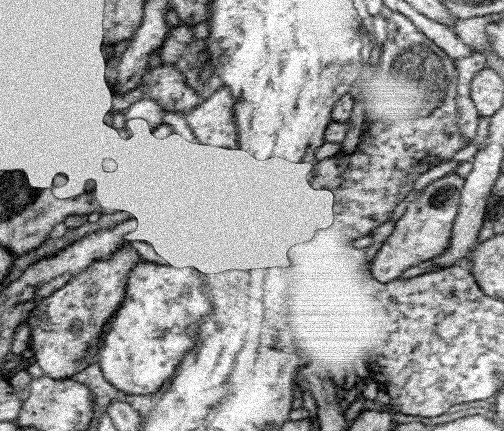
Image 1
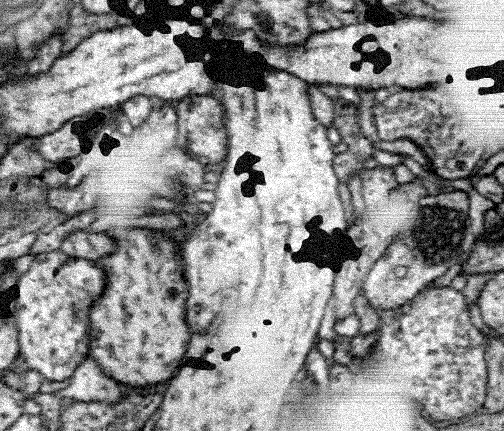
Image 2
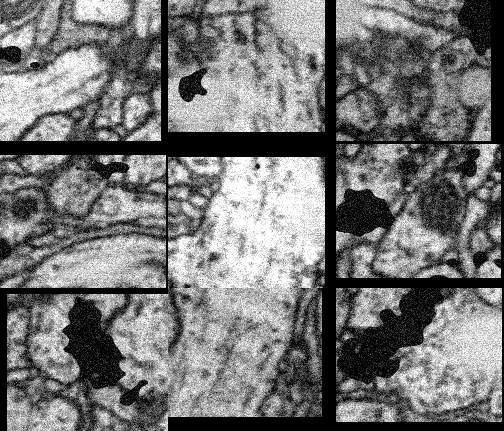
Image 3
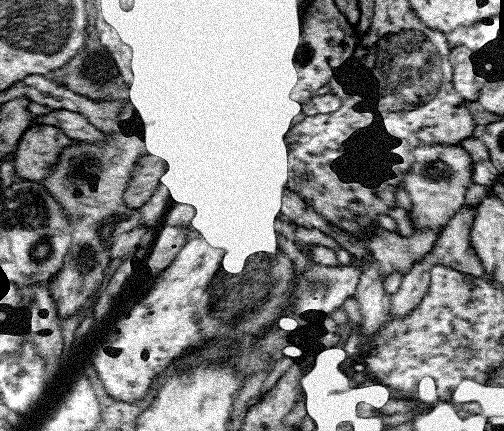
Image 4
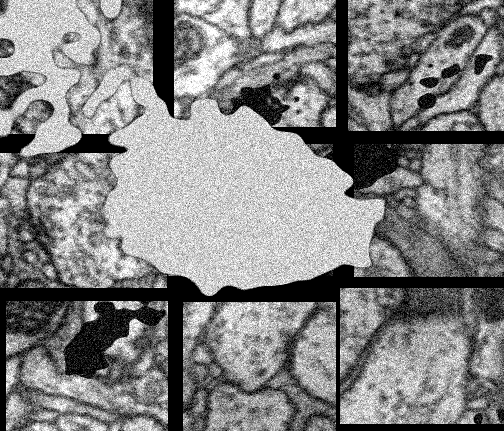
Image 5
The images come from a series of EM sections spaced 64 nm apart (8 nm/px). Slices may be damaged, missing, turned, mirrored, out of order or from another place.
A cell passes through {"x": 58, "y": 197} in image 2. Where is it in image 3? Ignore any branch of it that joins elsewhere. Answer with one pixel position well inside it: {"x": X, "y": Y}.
{"x": 74, "y": 193}

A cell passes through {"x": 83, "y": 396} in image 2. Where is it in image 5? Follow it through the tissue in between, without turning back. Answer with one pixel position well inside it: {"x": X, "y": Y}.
{"x": 322, "y": 430}

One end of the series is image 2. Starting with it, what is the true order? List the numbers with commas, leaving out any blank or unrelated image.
2, 3, 1, 5, 4

